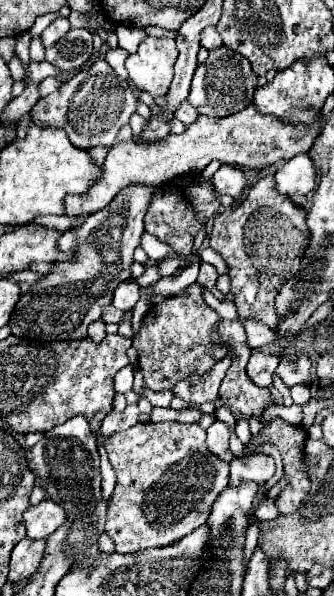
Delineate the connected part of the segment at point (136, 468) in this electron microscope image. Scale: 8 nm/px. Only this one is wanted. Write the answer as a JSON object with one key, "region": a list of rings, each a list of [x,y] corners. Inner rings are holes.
{"region":[[[139,422],[125,432],[117,432],[103,442],[109,462],[117,474],[117,484],[109,500],[105,532],[115,542],[115,552],[135,554],[149,548],[163,548],[185,538],[207,522],[209,508],[219,492],[229,484],[229,464],[213,456],[205,446],[205,430],[197,424],[181,422]]]}

